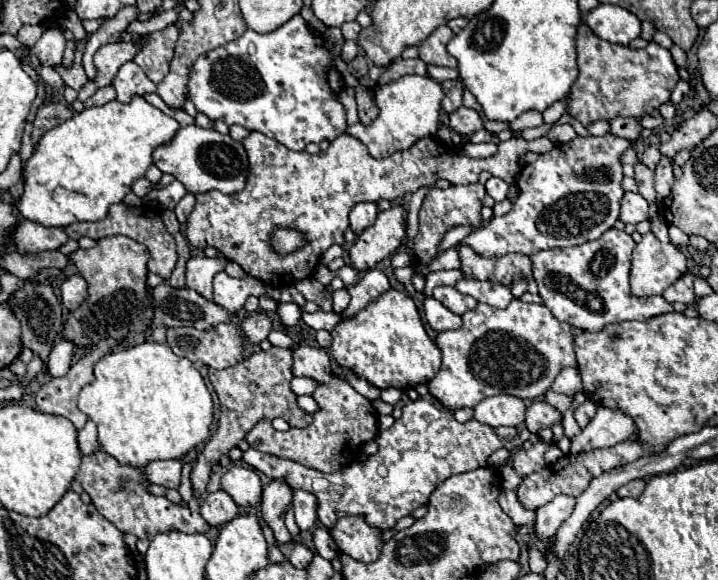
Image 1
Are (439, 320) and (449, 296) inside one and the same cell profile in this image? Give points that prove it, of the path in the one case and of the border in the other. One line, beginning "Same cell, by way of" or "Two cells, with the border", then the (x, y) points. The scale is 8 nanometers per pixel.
Two cells, with the border (432, 296), (435, 299), (437, 299), (437, 301), (443, 303), (445, 307), (448, 307), (451, 311), (453, 311), (453, 313), (462, 316)

